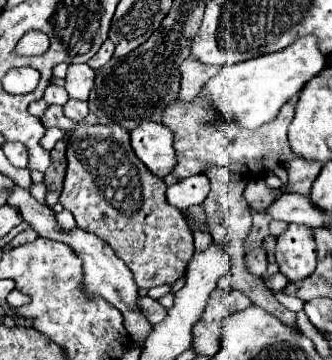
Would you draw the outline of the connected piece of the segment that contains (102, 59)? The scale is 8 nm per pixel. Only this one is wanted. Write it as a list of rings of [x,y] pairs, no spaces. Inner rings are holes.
[[[108,39],[108,41],[100,47],[100,51],[88,61],[88,65],[90,65],[92,69],[100,69],[100,67],[104,67],[104,65],[112,59],[112,55],[114,55],[114,43]]]

